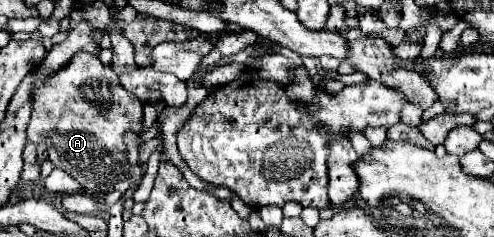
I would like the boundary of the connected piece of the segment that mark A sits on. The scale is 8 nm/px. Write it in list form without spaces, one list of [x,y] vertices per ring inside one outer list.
[[[76,53],[62,71],[52,75],[42,75],[34,91],[34,109],[26,133],[28,133],[28,141],[36,145],[46,143],[48,161],[54,163],[58,169],[66,171],[70,177],[74,177],[84,189],[96,193],[110,193],[110,191],[126,193],[130,187],[134,187],[134,183],[138,185],[140,181],[138,177],[144,175],[144,167],[146,167],[146,163],[142,161],[130,165],[126,159],[126,145],[124,145],[124,133],[132,131],[138,135],[138,139],[144,133],[143,106],[136,96],[128,95],[124,91],[118,79],[106,75],[108,69],[110,67],[104,65],[96,55]]]

